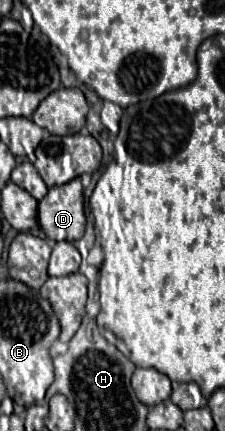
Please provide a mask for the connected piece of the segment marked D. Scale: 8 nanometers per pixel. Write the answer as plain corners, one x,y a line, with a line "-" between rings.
79,177
51,187
39,201
39,227
53,241
77,241
85,233
83,185

